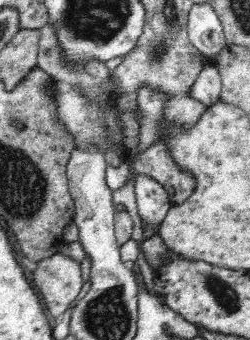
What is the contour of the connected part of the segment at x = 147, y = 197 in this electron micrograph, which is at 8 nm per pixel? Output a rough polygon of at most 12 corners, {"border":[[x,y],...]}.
{"border":[[137,174],[142,222],[160,224],[173,207],[167,189]]}

